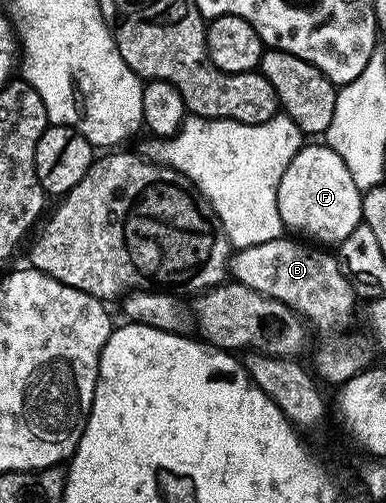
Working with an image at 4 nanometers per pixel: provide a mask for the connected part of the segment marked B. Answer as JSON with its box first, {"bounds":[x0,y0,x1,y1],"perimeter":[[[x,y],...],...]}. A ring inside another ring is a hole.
{"bounds":[229,237,357,333],"perimeter":[[[287,237],[236,249],[229,263],[230,277],[273,300],[281,300],[281,304],[297,312],[304,322],[314,329],[316,326],[321,333],[341,333],[355,310],[357,295],[351,279],[343,272],[340,259],[330,249],[315,244],[306,246],[298,237]]]}

